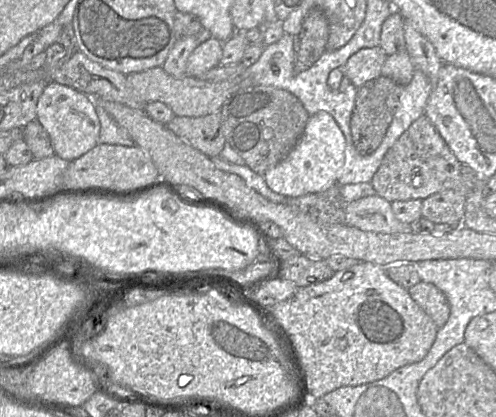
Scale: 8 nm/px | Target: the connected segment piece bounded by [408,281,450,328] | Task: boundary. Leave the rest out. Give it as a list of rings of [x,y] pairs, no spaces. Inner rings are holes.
[[[420,281],[408,289],[410,297],[441,328],[449,318],[450,308],[444,294],[433,284]]]

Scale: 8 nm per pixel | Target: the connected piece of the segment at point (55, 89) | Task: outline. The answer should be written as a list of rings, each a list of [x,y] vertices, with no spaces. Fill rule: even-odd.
[[[49,81],[37,103],[37,120],[48,133],[55,155],[73,161],[98,144],[100,121],[96,100],[70,86]]]

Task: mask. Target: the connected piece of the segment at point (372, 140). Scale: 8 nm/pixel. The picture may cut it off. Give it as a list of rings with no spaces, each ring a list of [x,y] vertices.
[[[379,76],[357,88],[350,130],[355,149],[361,155],[373,153],[381,144],[398,106],[403,86],[386,76]]]

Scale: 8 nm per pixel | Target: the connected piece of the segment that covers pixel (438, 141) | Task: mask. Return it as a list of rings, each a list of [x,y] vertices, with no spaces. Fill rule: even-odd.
[[[422,115],[387,151],[370,184],[376,195],[389,203],[415,199],[423,200],[432,194],[445,190],[453,190],[467,197],[472,191],[472,183],[466,182],[462,178],[460,166],[461,163],[435,126],[425,115]]]

